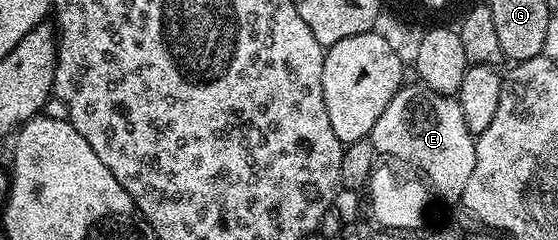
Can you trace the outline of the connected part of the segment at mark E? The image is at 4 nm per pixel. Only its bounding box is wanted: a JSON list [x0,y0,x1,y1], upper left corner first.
[369,86,476,202]

